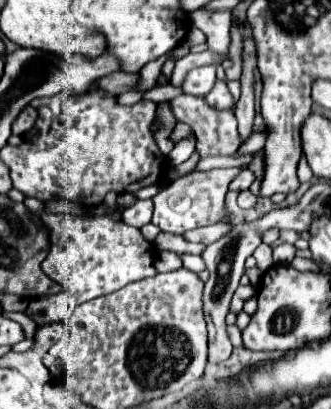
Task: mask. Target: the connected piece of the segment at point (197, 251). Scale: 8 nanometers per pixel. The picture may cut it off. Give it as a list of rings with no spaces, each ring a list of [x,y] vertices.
[[[159,233],[159,237],[155,239],[155,247],[159,251],[173,251],[177,255],[201,255],[205,245],[201,243],[189,243],[185,241],[181,235],[165,235],[165,233]]]

